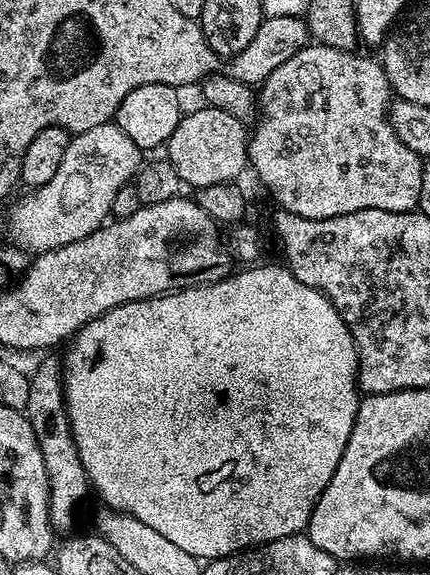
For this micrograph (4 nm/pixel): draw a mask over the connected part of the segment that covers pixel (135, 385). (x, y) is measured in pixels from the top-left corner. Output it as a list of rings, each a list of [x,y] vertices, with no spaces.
[[[290,271],[282,272],[236,272],[208,285],[176,289],[161,297],[113,307],[88,325],[81,326],[66,346],[67,357],[62,358],[63,398],[77,443],[77,455],[81,455],[90,488],[99,492],[106,508],[141,519],[145,527],[153,527],[153,531],[165,535],[169,543],[200,559],[229,557],[256,545],[302,534],[319,496],[329,487],[329,479],[333,479],[337,471],[337,463],[341,463],[341,455],[345,455],[357,419],[361,400],[357,384],[359,360],[349,327],[345,327],[341,315],[324,293],[301,283]]]

